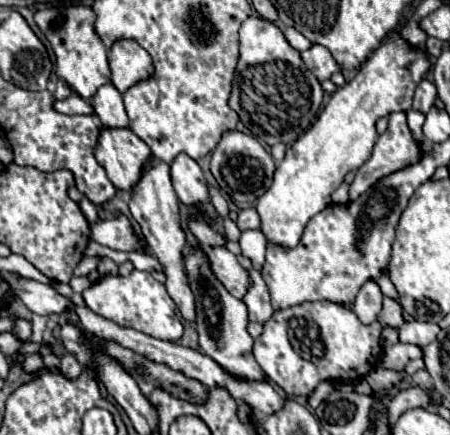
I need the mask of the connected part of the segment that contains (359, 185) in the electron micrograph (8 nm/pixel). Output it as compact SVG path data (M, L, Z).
M392 112L388 116L388 128L386 132L378 138L378 142L374 144L374 150L372 150L372 156L356 170L356 178L354 182L350 184L350 200L356 200L362 192L368 190L368 186L372 186L374 182L378 182L382 176L388 176L412 162L418 160L420 156L420 144L412 138L410 130L408 130L408 124L406 124L406 116L404 112Z

